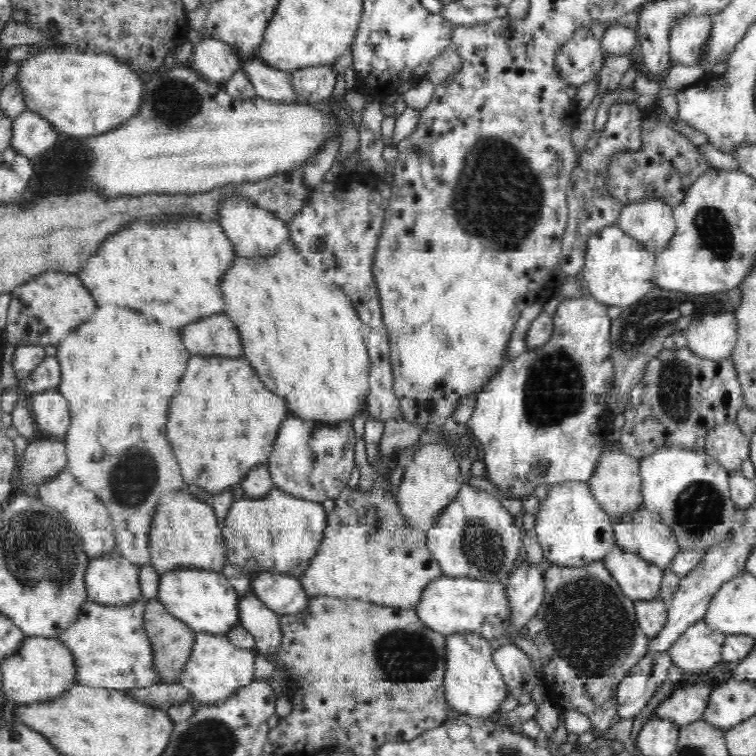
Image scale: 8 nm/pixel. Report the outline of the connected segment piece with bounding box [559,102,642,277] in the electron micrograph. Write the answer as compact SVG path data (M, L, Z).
M617 103L610 113L606 124L600 132L592 131L582 154L579 156L567 186L567 207L570 212L567 218L567 228L563 234L563 258L559 268L566 276L579 277L585 263L585 252L589 238L605 226L616 224L622 206L614 200L608 200L604 192L600 192L600 168L604 168L604 156L608 152L616 152L616 148L628 148L637 151L642 147L642 130L640 130L640 115L642 111L632 103Z

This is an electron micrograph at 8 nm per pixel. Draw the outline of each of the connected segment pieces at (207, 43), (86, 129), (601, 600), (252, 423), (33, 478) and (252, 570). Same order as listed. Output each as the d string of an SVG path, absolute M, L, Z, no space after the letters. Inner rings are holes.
M209 36L194 44L191 67L205 81L222 84L240 70L242 61L230 45Z
M48 48L21 61L15 76L24 97L26 111L39 113L46 117L59 132L76 137L103 135L122 126L125 120L132 118L142 104L144 80L140 74L132 72L124 62L116 62L110 53L90 52L86 48Z
M602 560L580 568L548 564L544 577L546 592L543 602L536 616L527 624L531 640L538 645L543 668L541 678L546 680L549 699L561 710L586 714L592 723L592 730L602 734L622 720L618 713L618 684L632 670L632 666L647 654L650 638L640 630L634 601L622 593Z
M192 356L168 414L168 442L172 444L184 482L208 492L234 487L250 468L266 464L280 425L289 415L284 400L264 388L244 356Z
M65 440L32 441L24 454L21 454L14 484L44 484L48 479L60 477L62 470L66 469L67 462Z
M278 488L263 497L244 497L232 504L224 522L220 524L223 545L227 548L227 562L240 567L248 575L273 572L294 577L302 576L311 560L318 554L323 544L323 534L327 527L327 514L322 503L295 497Z

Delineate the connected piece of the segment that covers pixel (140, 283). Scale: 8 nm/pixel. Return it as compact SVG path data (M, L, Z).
M218 222L212 224L156 224L156 228L148 228L148 224L132 224L128 232L120 232L120 236L112 236L100 252L96 252L96 260L88 260L88 268L78 272L80 280L92 288L92 296L96 296L98 304L118 304L128 306L144 316L150 316L150 306L158 308L158 318L154 320L166 322L166 328L182 328L186 324L196 322L198 318L218 314L224 308L220 298L218 282L224 272L232 264L235 244L227 237L227 233Z

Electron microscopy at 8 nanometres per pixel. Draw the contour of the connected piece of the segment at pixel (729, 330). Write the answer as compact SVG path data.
M733 312L704 316L683 331L687 348L701 359L730 359L736 347L738 323Z

